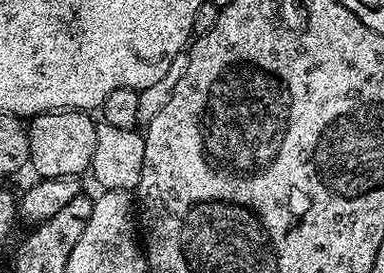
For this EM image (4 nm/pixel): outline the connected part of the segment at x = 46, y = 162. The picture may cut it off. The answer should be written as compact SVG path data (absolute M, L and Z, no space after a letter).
M49 111L33 116L26 132L30 146L29 166L34 167L34 175L48 177L85 176L90 170L92 153L96 153L96 129L98 123L90 120L85 111Z

